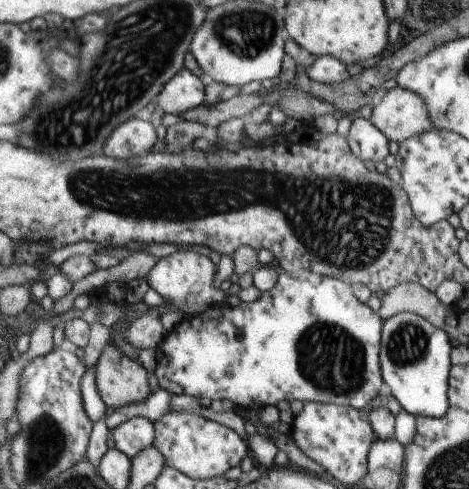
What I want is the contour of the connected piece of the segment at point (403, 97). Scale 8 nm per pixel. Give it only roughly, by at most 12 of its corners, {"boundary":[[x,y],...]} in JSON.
{"boundary":[[388,90],[369,120],[397,143],[436,129],[424,99]]}

